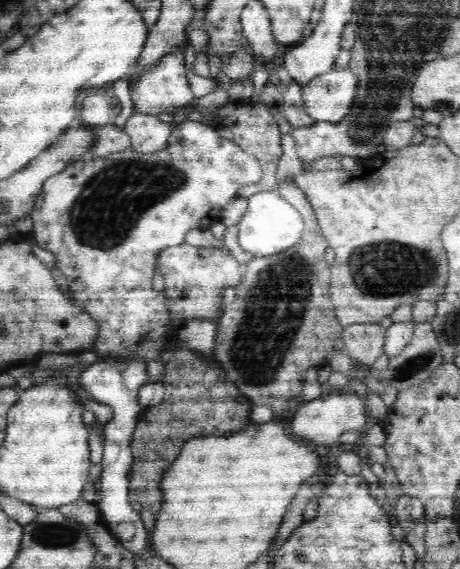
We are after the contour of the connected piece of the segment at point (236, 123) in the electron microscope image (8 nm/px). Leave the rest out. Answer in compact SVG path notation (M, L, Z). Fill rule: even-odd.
M250 99L235 100L231 105L217 108L217 118L233 132L233 142L240 146L245 152L251 153L260 160L262 177L259 182L251 183L240 188L238 196L248 199L252 194L270 191L278 186L276 179L276 168L279 158L283 154L281 148L281 132L275 118L269 112L266 104L261 102L251 103Z

